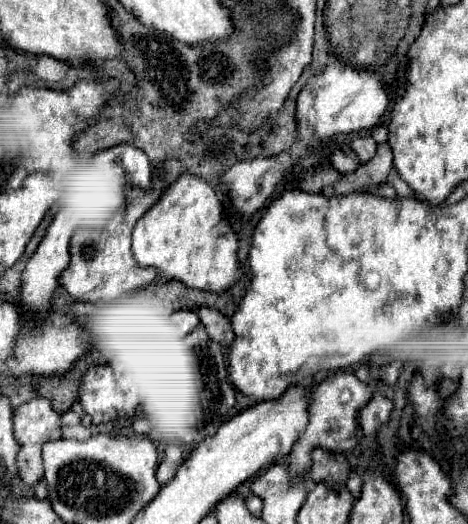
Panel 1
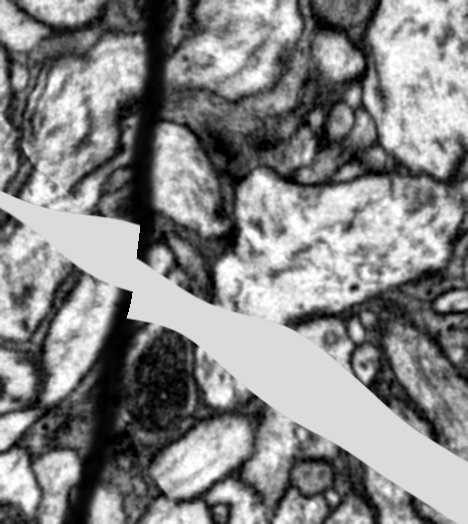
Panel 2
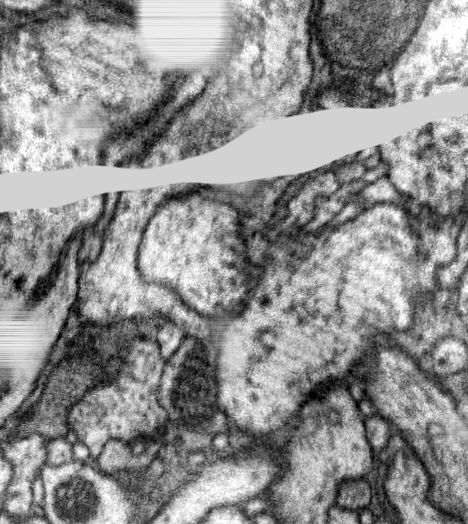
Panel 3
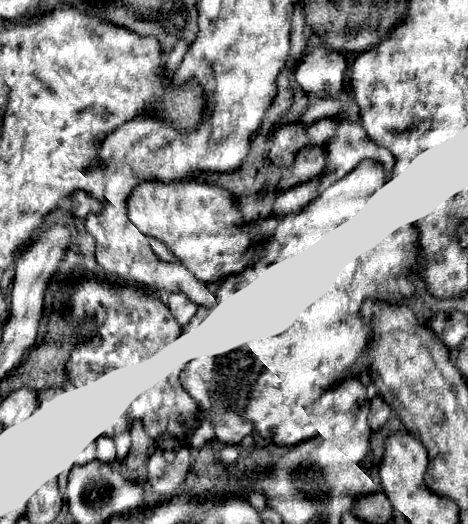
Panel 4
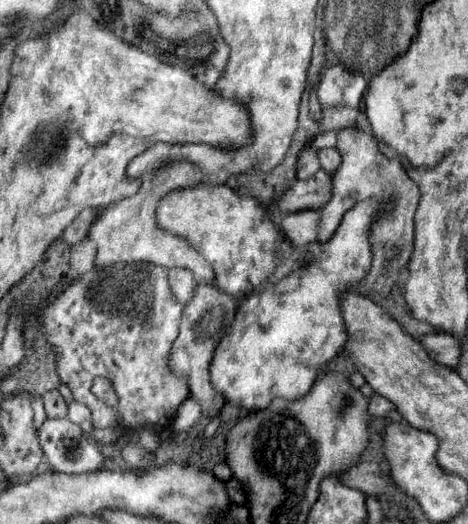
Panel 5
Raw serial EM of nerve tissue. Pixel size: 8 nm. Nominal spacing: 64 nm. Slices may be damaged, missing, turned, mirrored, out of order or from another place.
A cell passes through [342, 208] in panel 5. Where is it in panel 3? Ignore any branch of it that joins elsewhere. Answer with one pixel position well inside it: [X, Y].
[380, 192]

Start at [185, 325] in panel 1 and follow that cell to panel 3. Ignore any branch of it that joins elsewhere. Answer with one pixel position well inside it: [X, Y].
[170, 339]

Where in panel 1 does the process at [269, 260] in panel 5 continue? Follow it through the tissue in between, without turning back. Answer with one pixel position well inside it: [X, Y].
[185, 235]

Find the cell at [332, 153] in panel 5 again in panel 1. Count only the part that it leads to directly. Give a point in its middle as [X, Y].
[366, 147]

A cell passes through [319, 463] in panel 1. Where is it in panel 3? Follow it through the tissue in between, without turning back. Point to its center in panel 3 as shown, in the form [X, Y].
[352, 495]

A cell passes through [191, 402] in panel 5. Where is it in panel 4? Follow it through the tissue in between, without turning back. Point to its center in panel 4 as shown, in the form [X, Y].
[204, 433]

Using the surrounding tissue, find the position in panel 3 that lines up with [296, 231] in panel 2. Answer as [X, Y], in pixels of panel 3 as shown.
[308, 271]

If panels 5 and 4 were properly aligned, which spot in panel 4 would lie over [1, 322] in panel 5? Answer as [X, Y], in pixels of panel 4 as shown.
[9, 298]

